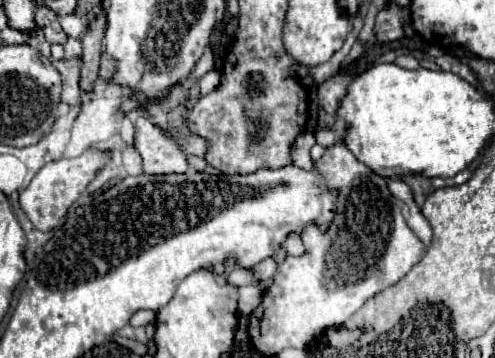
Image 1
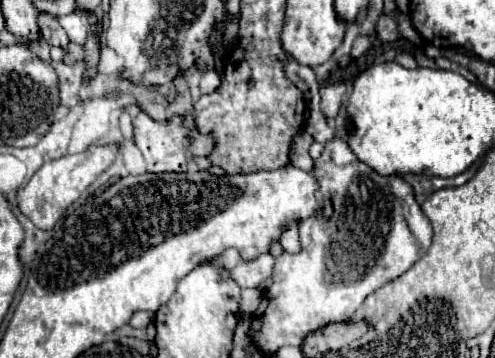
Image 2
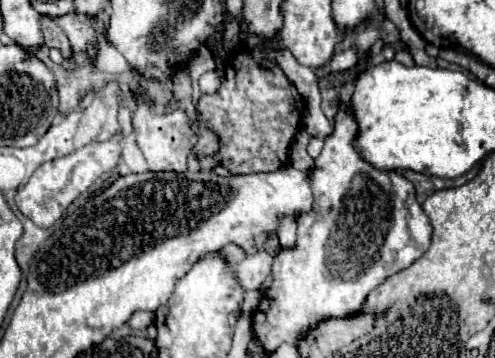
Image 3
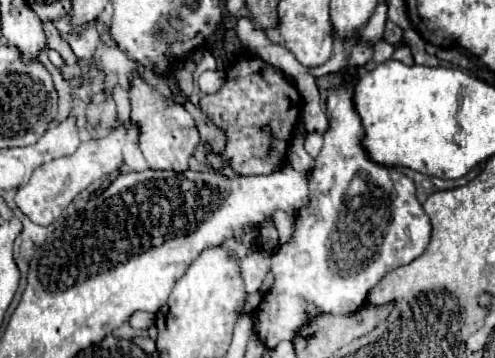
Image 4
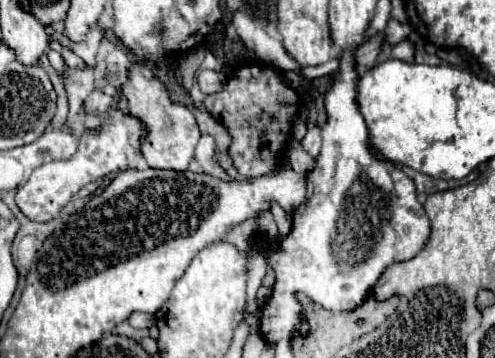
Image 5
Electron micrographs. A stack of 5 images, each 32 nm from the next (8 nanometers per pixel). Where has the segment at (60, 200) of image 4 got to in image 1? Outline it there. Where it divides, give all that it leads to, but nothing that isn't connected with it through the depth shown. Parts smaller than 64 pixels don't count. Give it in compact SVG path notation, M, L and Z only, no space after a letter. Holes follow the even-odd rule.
M88 148L86 152L82 152L80 156L74 158L62 158L62 160L54 160L48 162L42 170L36 172L36 176L32 178L32 182L20 190L18 202L20 208L24 210L24 214L30 218L30 222L42 230L48 232L52 230L68 212L68 208L78 200L78 196L86 190L86 186L96 178L96 174L112 160L112 152L110 150L96 150L96 148Z

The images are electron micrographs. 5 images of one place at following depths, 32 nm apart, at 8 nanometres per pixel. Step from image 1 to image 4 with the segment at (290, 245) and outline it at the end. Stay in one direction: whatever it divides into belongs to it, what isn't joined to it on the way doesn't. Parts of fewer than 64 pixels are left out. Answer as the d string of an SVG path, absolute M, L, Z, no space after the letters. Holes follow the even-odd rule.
M276 210L274 213L274 223L279 235L279 243L285 244L292 238L292 234L294 233L294 218L282 210Z

